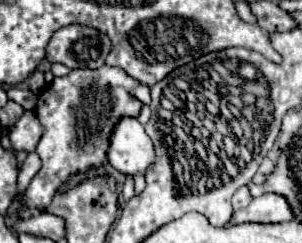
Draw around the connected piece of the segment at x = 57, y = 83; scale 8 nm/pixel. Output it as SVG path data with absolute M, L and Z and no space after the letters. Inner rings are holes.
M103 65L99 69L71 69L69 75L55 77L39 93L35 115L43 125L43 135L37 143L35 153L41 157L41 169L29 183L27 191L23 193L23 201L19 209L21 219L29 219L33 215L45 213L59 187L67 183L73 175L87 173L107 163L107 143L111 137L111 127L115 127L115 123L123 119L123 115L139 117L139 111L143 107L139 99L131 97L131 91L135 87L137 81L129 77L123 69ZM87 109L91 109L91 121ZM77 117L83 117L87 129L91 131L91 137L87 137L87 143L83 147L79 147L79 139L83 137L83 131L77 127Z

